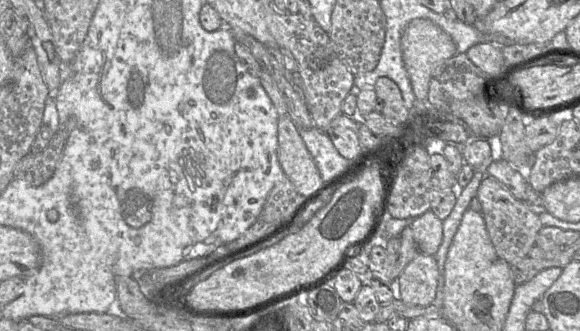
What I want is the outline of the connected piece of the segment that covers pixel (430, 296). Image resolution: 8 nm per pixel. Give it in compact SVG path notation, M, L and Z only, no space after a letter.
M419 253L397 279L399 299L409 305L431 305L436 297L438 277L435 257Z

